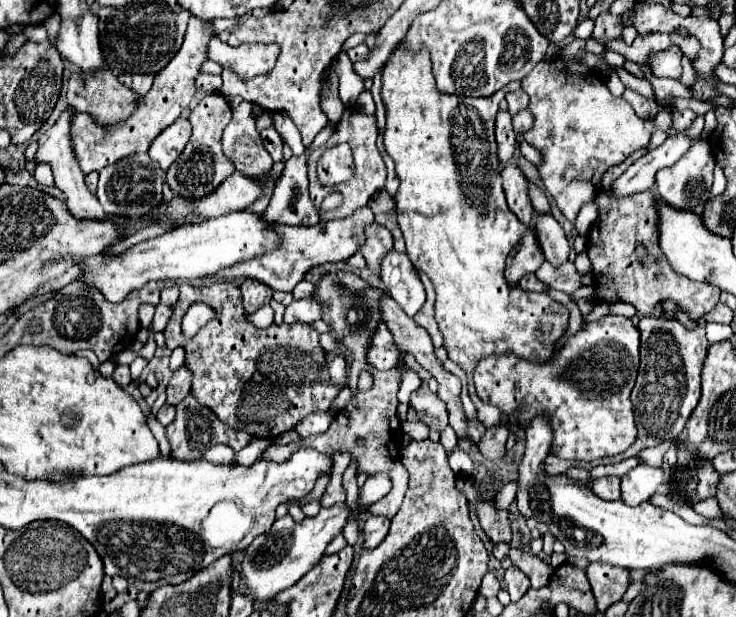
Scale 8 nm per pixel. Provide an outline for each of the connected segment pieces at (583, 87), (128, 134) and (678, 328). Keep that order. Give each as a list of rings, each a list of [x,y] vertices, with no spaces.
[[[557,56],[544,58],[521,81],[523,91],[531,97],[529,111],[535,117],[533,127],[523,137],[543,153],[541,179],[569,221],[575,221],[581,205],[599,193],[601,177],[611,165],[647,147],[657,129],[668,131],[672,124],[666,111],[660,111],[655,119],[637,117],[625,99],[613,97],[605,81],[588,72],[590,69],[581,61]]]
[[[197,17],[189,19],[189,27],[185,33],[185,41],[179,49],[179,53],[163,67],[159,73],[155,73],[153,87],[145,95],[145,101],[133,109],[133,113],[121,121],[121,125],[109,125],[109,129],[101,129],[97,121],[89,121],[85,113],[77,113],[73,117],[73,149],[79,157],[81,171],[87,175],[91,171],[99,171],[107,165],[117,163],[123,157],[135,155],[135,153],[147,153],[149,143],[165,129],[169,127],[189,105],[195,95],[195,77],[199,75],[203,63],[209,59],[205,53],[205,45],[213,39],[215,31],[211,27],[211,21],[197,21]]]
[[[641,317],[637,327],[641,331],[641,367],[639,367],[637,383],[631,391],[635,423],[639,429],[637,441],[617,457],[603,457],[595,461],[561,459],[555,453],[549,453],[547,459],[543,461],[545,471],[549,475],[561,475],[573,465],[579,465],[589,471],[595,465],[607,465],[607,463],[623,461],[627,457],[635,457],[645,447],[653,447],[663,441],[673,441],[681,433],[681,429],[685,429],[701,397],[701,369],[709,349],[705,329],[701,327],[687,329],[681,321],[667,319],[667,317]]]

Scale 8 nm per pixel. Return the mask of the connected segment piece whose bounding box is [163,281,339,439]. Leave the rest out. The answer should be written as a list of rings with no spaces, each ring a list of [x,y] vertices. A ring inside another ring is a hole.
[[[217,281],[205,287],[183,283],[179,301],[163,335],[169,349],[179,345],[185,347],[187,365],[193,371],[191,389],[197,401],[211,407],[225,425],[241,429],[253,437],[275,439],[277,435],[293,429],[305,415],[327,411],[339,393],[339,389],[329,381],[319,333],[303,323],[255,329],[245,321],[241,289],[231,281]],[[195,301],[205,301],[219,315],[191,341],[185,341],[181,335],[181,317]]]

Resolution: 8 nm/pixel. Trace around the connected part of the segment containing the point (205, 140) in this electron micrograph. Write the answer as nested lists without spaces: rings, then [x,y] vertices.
[[[211,93],[205,95],[201,103],[191,111],[189,121],[193,125],[193,135],[179,159],[175,161],[175,165],[169,169],[167,183],[175,193],[183,195],[185,199],[199,199],[209,195],[225,177],[229,177],[235,171],[233,163],[223,155],[221,149],[221,133],[231,121],[231,107],[221,93]]]

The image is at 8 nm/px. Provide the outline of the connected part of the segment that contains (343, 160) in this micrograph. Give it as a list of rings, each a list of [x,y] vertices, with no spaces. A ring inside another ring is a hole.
[[[340,144],[326,150],[317,163],[317,175],[323,185],[337,185],[354,176],[352,150],[348,144]]]

